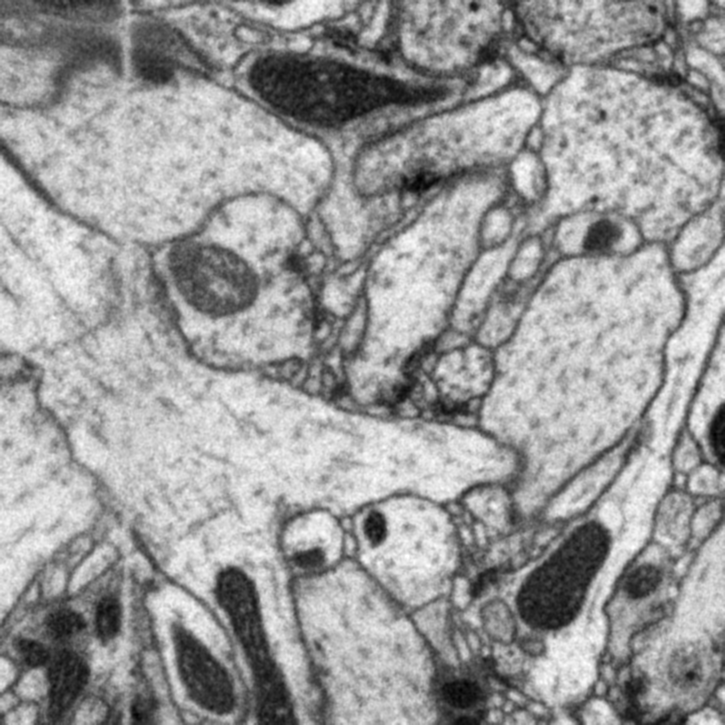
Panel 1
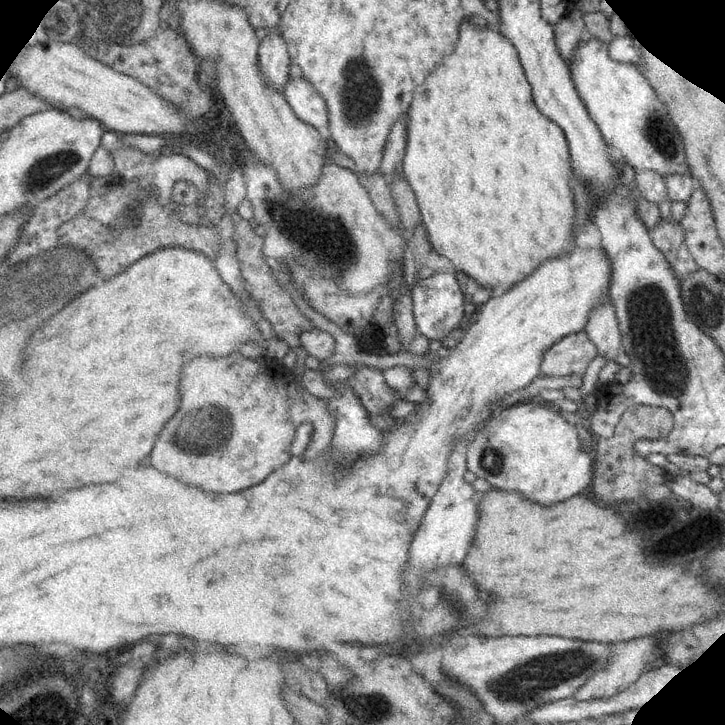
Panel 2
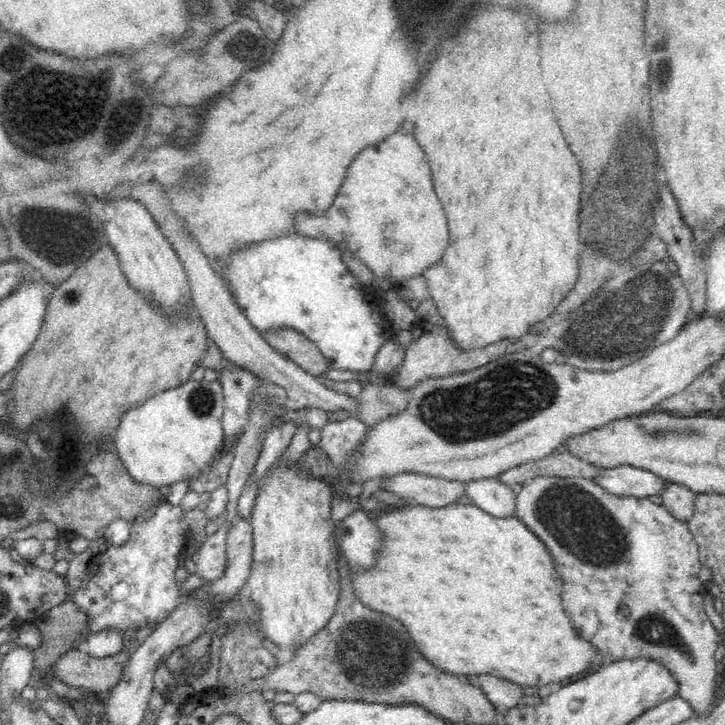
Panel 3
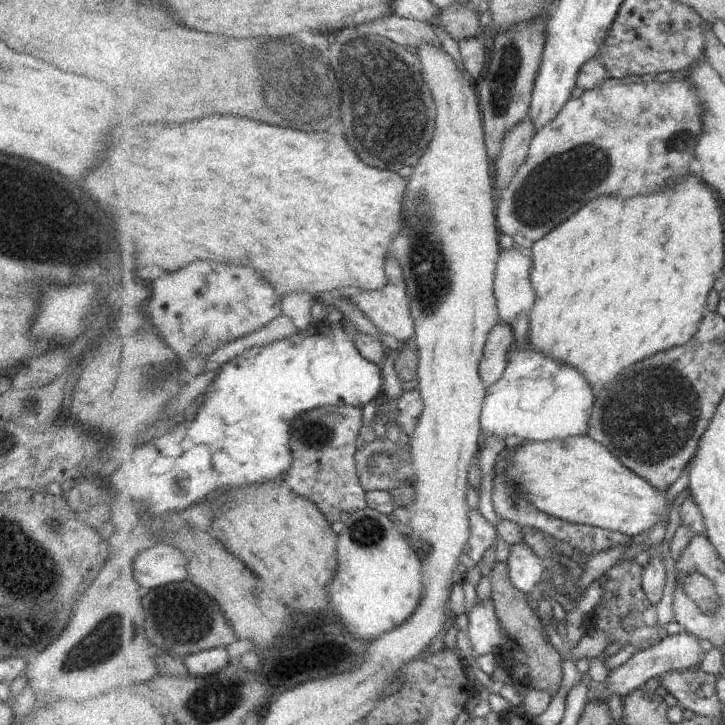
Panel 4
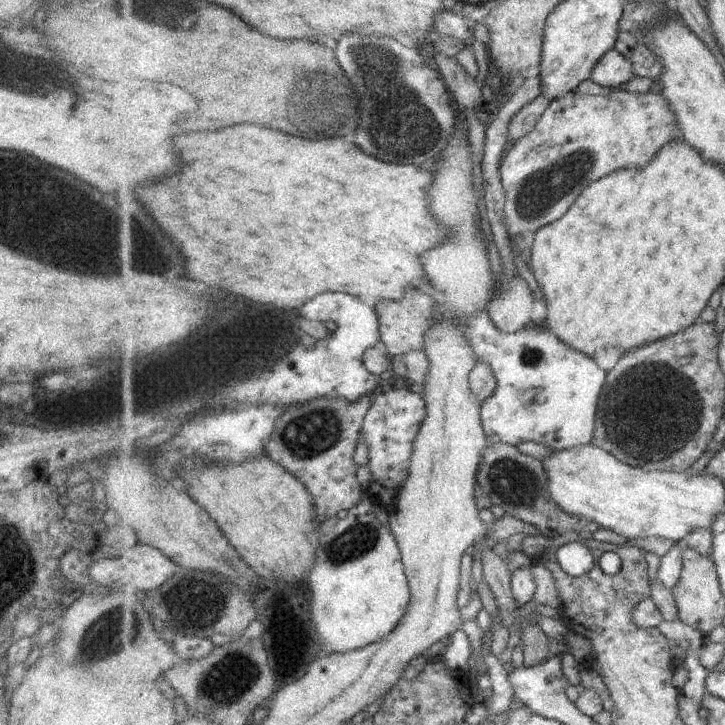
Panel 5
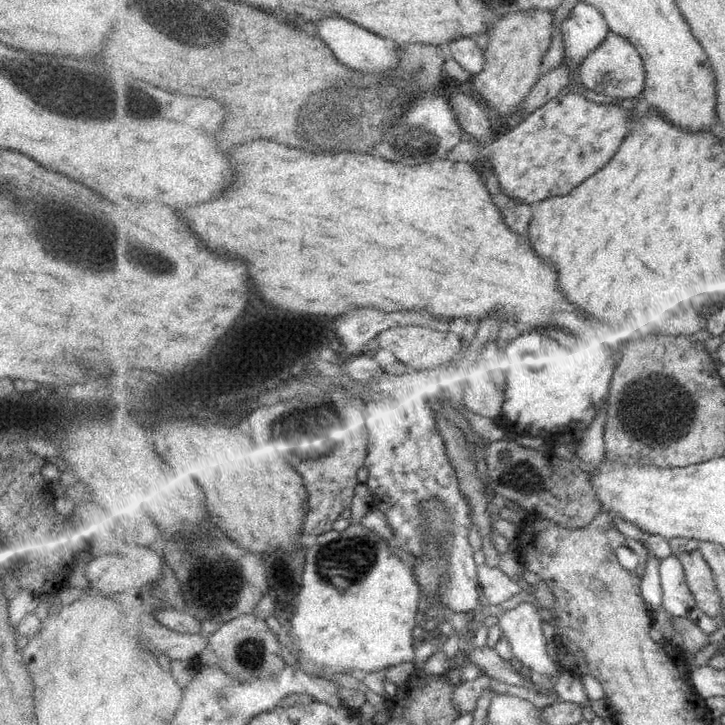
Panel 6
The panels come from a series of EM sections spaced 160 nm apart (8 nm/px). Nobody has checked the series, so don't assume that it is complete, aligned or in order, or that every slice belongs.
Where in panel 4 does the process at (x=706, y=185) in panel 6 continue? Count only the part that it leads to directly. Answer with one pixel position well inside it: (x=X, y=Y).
(x=614, y=286)

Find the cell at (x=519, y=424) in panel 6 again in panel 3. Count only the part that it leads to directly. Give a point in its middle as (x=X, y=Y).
(x=358, y=538)

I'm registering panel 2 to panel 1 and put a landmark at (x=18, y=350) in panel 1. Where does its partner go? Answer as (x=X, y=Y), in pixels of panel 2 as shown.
(x=132, y=619)

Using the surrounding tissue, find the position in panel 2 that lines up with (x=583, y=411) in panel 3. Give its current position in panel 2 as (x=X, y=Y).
(x=266, y=158)

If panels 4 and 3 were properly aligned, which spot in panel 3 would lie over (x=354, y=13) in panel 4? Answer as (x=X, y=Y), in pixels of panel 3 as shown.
(x=702, y=278)

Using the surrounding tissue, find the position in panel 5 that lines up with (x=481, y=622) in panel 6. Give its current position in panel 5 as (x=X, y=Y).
(x=476, y=624)

